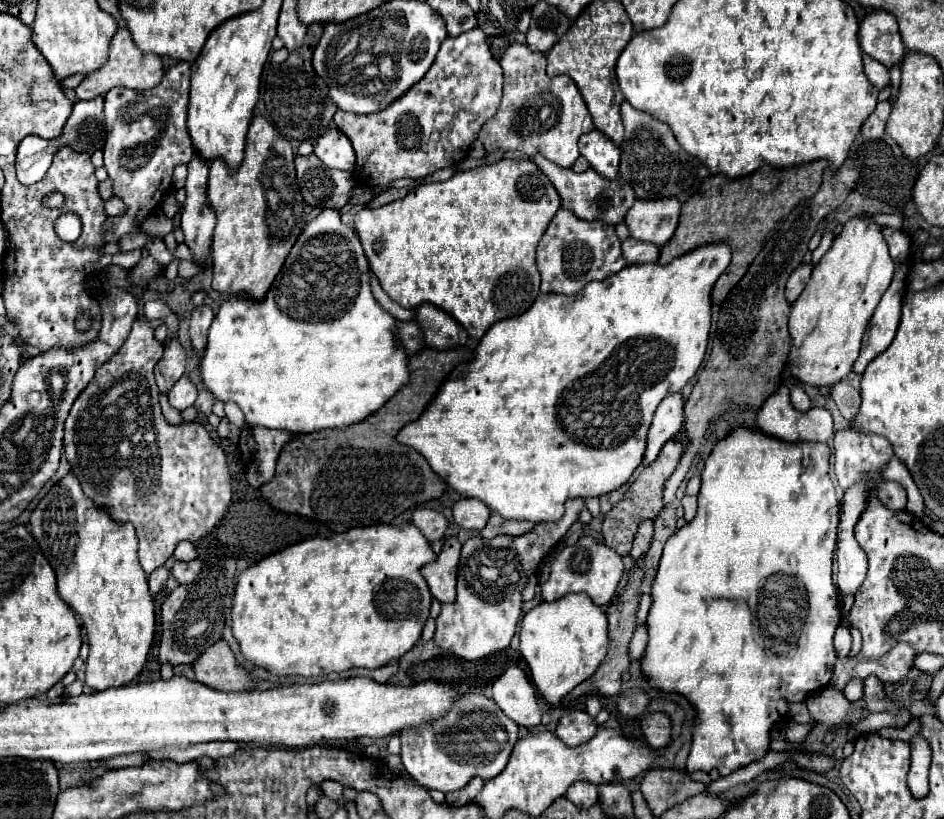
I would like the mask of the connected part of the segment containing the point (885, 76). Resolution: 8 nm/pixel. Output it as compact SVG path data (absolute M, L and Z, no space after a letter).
M863 54L863 66L865 66L865 74L869 78L869 82L875 86L875 88L883 88L889 84L889 68L883 66L881 62L873 60L871 56Z

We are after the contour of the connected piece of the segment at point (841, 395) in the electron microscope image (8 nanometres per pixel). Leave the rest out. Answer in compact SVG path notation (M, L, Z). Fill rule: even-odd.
M837 382L831 390L831 396L833 396L835 404L839 406L841 414L845 416L845 420L851 420L857 414L859 406L861 406L861 394L851 384Z

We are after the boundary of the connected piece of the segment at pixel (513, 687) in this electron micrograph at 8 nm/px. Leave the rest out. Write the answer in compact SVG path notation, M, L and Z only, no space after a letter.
M509 664L491 686L497 706L517 724L535 728L541 724L541 708L537 692L517 664Z

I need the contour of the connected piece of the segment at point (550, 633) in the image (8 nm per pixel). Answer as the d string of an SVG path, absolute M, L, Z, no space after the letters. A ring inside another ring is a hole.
M567 594L555 602L541 602L521 620L521 656L529 664L531 680L549 704L559 704L575 686L587 680L609 650L609 622L605 612L585 594Z

